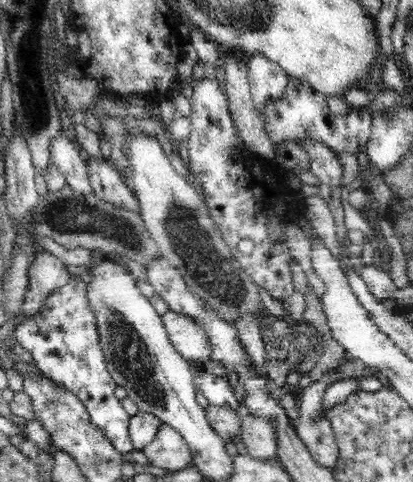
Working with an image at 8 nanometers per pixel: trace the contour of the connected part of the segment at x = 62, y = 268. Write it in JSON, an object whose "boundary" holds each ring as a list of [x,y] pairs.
{"boundary":[[[38,251],[28,268],[28,290],[24,294],[22,306],[25,318],[40,314],[40,306],[44,306],[46,298],[70,280],[70,272],[62,260],[50,255],[48,251]]]}

